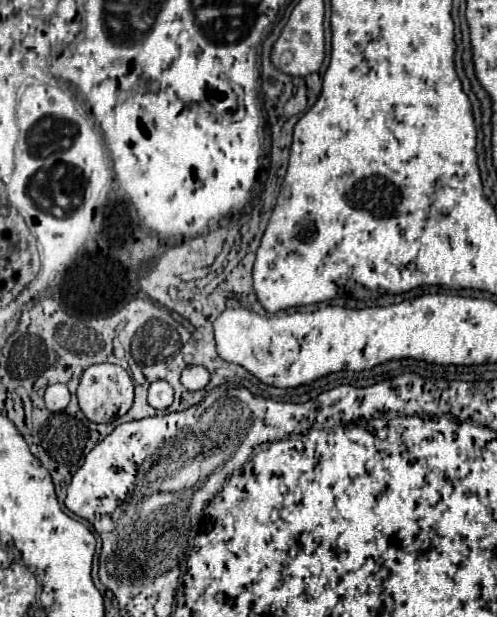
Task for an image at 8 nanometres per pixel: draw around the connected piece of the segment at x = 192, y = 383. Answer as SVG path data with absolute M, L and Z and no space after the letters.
M187 365L183 369L183 375L181 375L181 383L189 391L201 391L201 389L205 389L207 383L209 383L209 379L211 379L209 371L205 367L201 367L201 365Z

